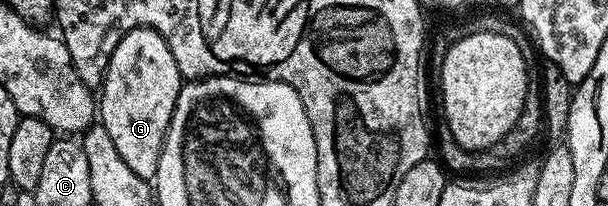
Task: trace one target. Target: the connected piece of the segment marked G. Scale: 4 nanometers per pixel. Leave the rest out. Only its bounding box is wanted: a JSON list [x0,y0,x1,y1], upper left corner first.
[100,26,183,179]

